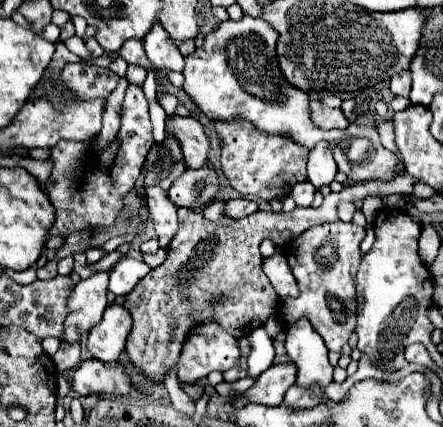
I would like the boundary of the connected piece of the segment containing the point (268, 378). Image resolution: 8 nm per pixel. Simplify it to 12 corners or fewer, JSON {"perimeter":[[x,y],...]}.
{"perimeter":[[275,364],[255,384],[231,400],[279,406],[295,384],[295,364]]}

